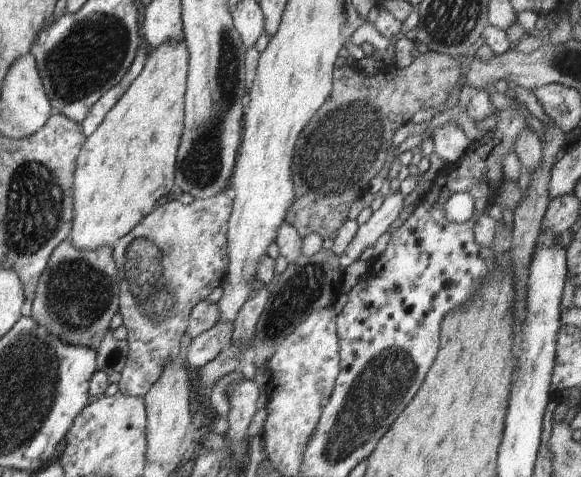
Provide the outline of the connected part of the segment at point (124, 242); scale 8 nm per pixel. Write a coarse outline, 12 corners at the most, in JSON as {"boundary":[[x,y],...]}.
{"boundary":[[226,190],[155,207],[114,243],[142,398],[182,362],[229,264]]}

